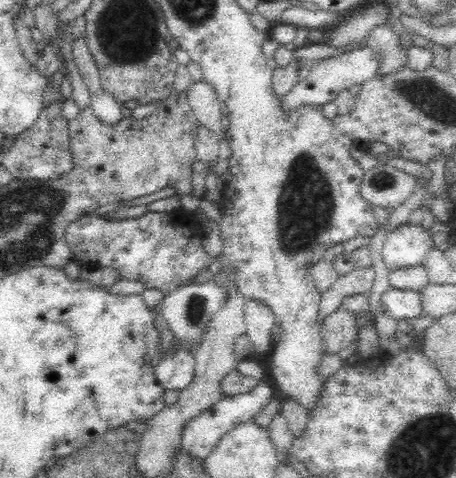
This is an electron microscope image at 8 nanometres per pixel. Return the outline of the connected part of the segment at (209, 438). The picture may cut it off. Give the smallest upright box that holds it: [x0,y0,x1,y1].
[181,381,280,459]

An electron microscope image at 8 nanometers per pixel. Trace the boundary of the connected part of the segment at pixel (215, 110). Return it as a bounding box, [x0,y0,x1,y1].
[188,80,225,142]

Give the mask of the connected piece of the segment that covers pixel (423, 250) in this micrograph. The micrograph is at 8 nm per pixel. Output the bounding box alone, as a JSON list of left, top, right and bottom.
[381,221,432,270]

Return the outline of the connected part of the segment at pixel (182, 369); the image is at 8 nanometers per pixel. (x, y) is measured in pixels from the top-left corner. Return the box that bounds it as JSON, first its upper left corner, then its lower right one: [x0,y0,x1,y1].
[154,348,195,392]

